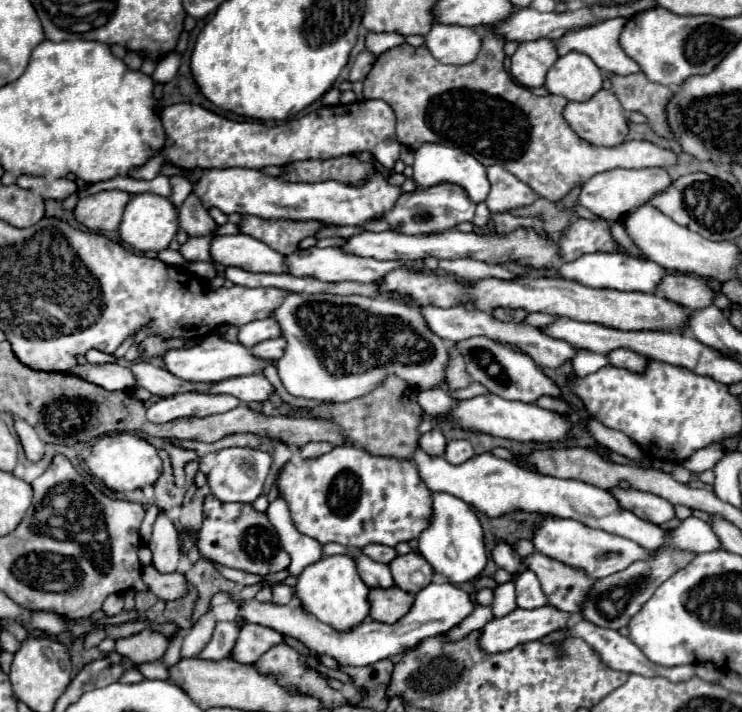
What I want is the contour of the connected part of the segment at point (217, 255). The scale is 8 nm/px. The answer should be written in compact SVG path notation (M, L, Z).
M246 234L214 236L210 252L212 258L222 266L238 266L248 272L268 272L268 274L288 272L288 264L284 262L286 256Z

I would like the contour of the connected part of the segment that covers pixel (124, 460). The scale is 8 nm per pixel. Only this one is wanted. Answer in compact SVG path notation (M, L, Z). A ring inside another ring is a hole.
M128 432L98 438L92 446L90 456L86 458L86 464L96 478L100 478L110 490L116 492L130 492L148 484L156 484L162 474L162 458L158 456L158 450L144 438Z

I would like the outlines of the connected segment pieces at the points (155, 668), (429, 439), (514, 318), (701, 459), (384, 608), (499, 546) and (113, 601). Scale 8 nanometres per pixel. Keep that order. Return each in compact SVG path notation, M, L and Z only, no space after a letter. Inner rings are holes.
M152 662L152 664L142 664L138 666L138 670L144 674L144 678L152 678L152 680L168 680L168 668L162 662Z
M434 428L426 434L420 436L420 448L428 454L428 456L444 456L446 450L446 438L440 432L440 428Z
M496 308L490 314L496 320L502 320L502 322L520 322L520 324L524 324L524 318L528 316L526 310L508 310L508 308Z
M712 444L712 446L706 446L706 448L694 452L690 458L686 458L680 465L693 473L700 474L712 469L716 462L722 458L722 454L724 454L722 446L720 444Z
M398 586L382 590L382 588L372 588L370 594L370 616L378 622L388 622L394 624L396 620L400 620L404 614L408 614L408 610L412 608L414 602L414 594L400 590Z
M496 542L496 546L492 548L492 560L500 566L500 568L504 568L504 570L508 570L510 574L514 574L514 572L518 572L520 568L522 568L522 558L516 554L516 550L510 546L510 544L506 544L506 542Z
M110 594L110 596L104 600L104 606L102 606L102 610L104 610L108 616L120 614L122 608L124 608L124 596L122 596L122 594Z

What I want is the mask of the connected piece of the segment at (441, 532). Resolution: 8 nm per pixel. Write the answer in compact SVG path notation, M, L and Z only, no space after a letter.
M444 492L434 494L434 516L430 526L418 538L418 550L432 564L434 572L446 576L452 584L476 580L486 566L484 536L476 512L464 500Z

